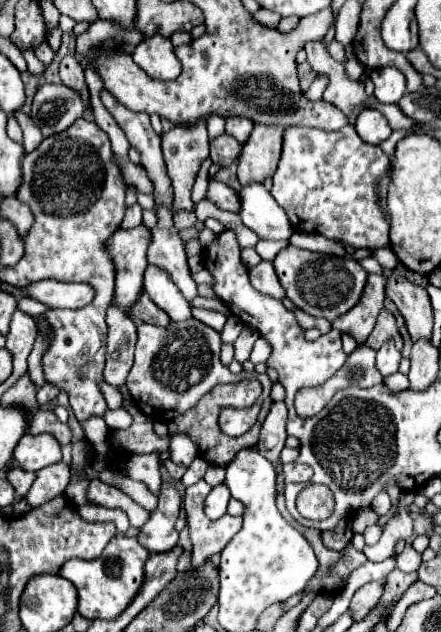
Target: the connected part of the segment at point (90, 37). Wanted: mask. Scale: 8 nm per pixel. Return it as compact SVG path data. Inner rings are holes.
M98 20L93 23L85 33L77 36L77 56L80 58L84 57L89 48L111 38L116 39L118 42L126 43L126 49L130 53L132 53L136 46L143 40L143 36L139 31L125 31L118 24Z

